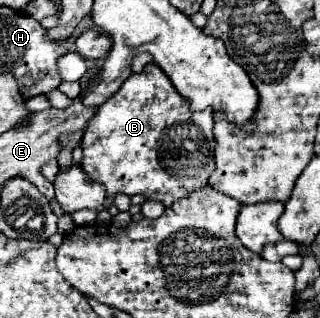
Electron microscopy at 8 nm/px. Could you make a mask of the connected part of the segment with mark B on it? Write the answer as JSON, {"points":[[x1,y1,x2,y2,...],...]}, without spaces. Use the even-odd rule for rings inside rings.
{"points":[[148,64,142,74,132,74,118,94,98,108,88,122,82,138,82,170,106,186,106,200,112,202,116,194,144,194,150,200,160,200,166,206,186,198,190,192,208,186,208,176,216,168,214,162,216,140,212,134,212,112,192,112,190,104,172,86,170,78,156,66]]}

